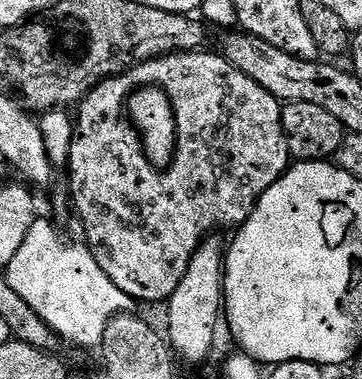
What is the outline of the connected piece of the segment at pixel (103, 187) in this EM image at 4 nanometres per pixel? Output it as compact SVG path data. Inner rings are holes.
M199 50L196 52L171 52L169 56L155 56L149 60L143 60L142 63L129 68L127 72L121 72L119 76L113 76L107 80L101 80L93 90L77 105L76 119L74 120L74 137L72 138L72 150L70 151L70 162L68 173L70 172L70 188L68 187L68 196L72 201L72 208L78 211L78 216L82 219L82 232L84 243L89 248L92 258L108 274L112 283L122 291L125 296L130 297L131 301L147 300L154 304L157 300L161 302L169 301L171 294L180 286L180 278L184 276L184 270L188 268L188 262L192 254L196 252L199 244L207 239L217 228L237 229L252 214L252 210L258 204L260 199L269 188L273 186L278 179L291 167L292 157L286 149L286 139L282 129L282 110L283 105L264 86L252 82L248 74L236 70L217 51ZM153 86L162 89L167 98L170 99L170 105L176 118L178 127L178 149L174 152L174 160L170 167L159 171L158 184L134 184L134 148L136 152L136 136L132 131L132 125L128 119L128 101L131 92L143 87Z

